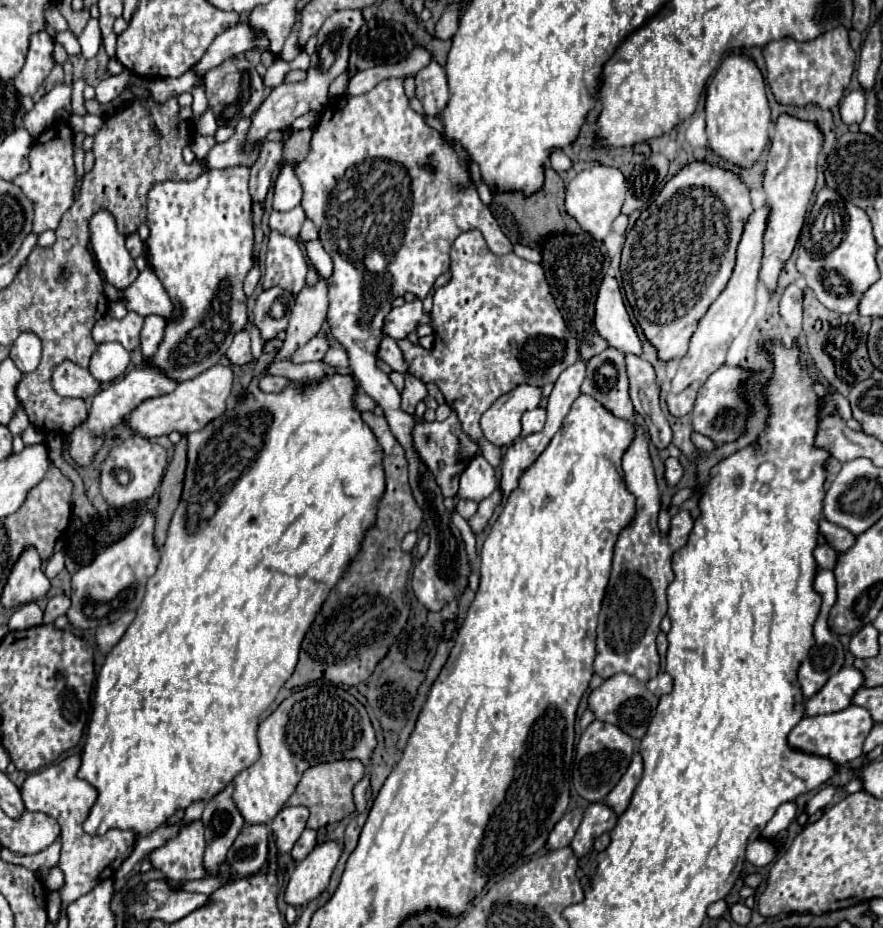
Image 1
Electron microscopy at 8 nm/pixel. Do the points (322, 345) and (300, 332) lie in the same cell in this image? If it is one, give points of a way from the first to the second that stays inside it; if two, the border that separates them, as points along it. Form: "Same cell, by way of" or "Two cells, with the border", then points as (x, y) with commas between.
Two cells, with the border (289, 360), (289, 357), (297, 349), (300, 349), (313, 337), (320, 334)

